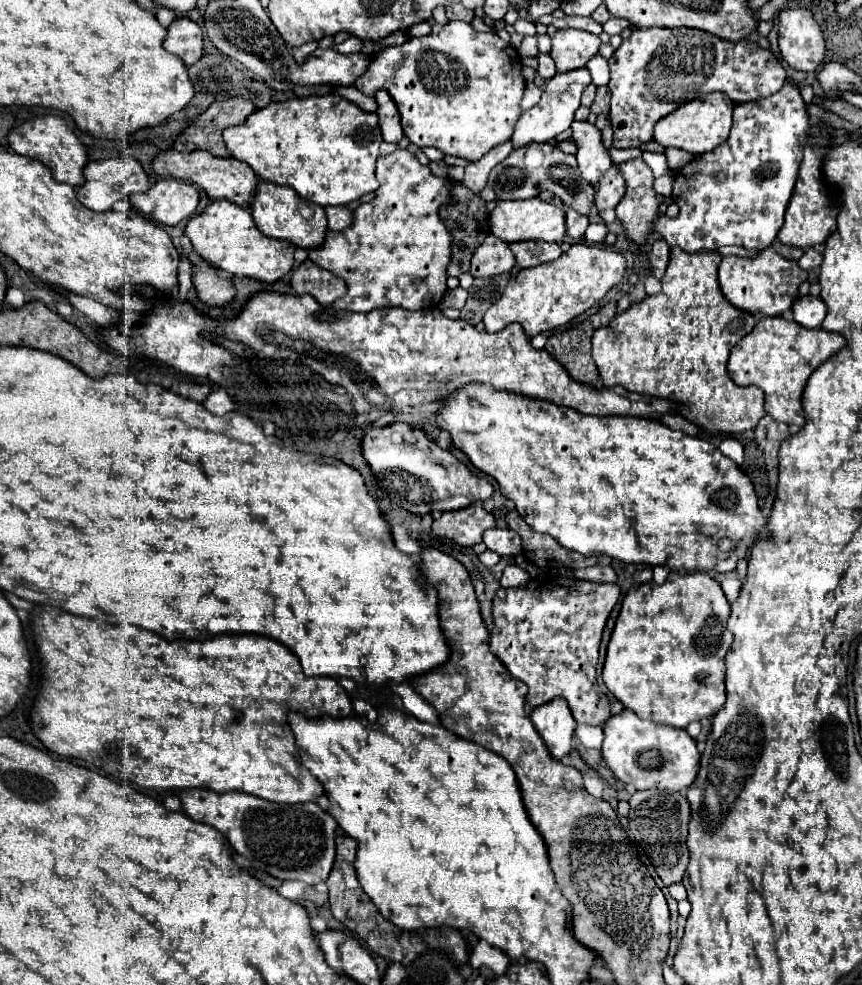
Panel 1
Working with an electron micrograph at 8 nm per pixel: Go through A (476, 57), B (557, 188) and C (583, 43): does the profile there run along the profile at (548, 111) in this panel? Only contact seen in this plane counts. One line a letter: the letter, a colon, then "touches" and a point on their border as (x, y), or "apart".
A: touches (515, 125)
B: touches (529, 143)
C: touches (571, 70)

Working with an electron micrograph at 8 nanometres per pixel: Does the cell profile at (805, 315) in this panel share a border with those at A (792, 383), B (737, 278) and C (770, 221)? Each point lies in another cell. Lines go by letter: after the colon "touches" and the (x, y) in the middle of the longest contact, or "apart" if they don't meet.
A: touches (805, 326)
B: touches (793, 301)
C: apart

